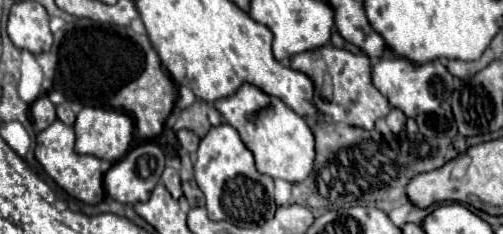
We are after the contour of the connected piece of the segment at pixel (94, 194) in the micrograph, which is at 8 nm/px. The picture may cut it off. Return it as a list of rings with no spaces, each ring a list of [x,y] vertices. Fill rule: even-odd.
[[[55,120],[49,128],[41,130],[37,134],[37,146],[35,146],[35,158],[45,168],[45,172],[73,198],[85,202],[85,204],[99,204],[105,198],[103,192],[103,170],[101,160],[95,156],[79,156],[73,150],[75,144],[75,132],[71,126],[65,126],[63,122]]]

